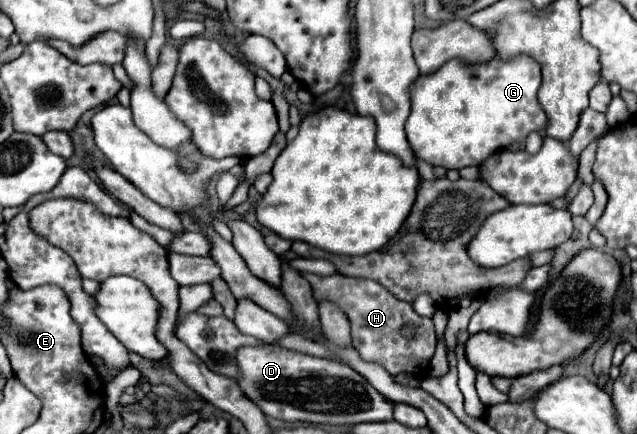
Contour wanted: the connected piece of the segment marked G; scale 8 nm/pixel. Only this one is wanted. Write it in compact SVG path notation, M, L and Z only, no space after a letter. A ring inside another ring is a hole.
M516 56L516 60L496 60L492 58L490 62L484 64L464 64L464 60L450 60L448 64L444 64L442 68L438 68L436 72L428 74L428 76L418 76L412 82L412 88L408 88L408 96L410 96L410 116L406 120L406 138L414 150L414 154L422 160L426 160L432 166L444 166L444 168L466 168L466 166L478 166L482 164L488 156L492 156L494 152L506 150L514 144L524 144L530 132L538 132L544 130L548 124L548 118L544 116L544 110L540 108L538 100L536 100L536 92L540 88L540 64L536 64L536 60L528 60L528 56Z

